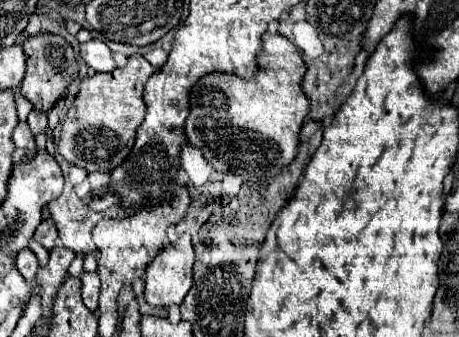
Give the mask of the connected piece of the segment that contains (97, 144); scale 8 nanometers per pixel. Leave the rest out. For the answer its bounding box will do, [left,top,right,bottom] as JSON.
[57,54,159,172]

